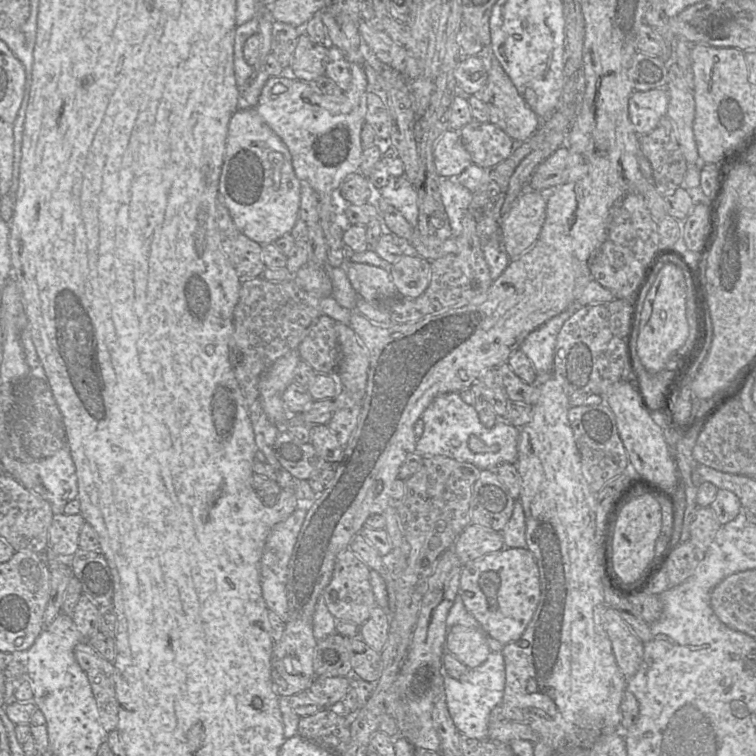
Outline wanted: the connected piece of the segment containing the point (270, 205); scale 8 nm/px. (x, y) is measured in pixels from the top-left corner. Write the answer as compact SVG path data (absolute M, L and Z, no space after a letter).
M255 108L236 110L228 124L217 200L229 210L237 228L262 246L291 233L299 219L300 189L291 154L282 139Z

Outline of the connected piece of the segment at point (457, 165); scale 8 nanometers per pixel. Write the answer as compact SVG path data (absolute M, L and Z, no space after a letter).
M453 130L445 131L436 141L433 157L436 171L443 178L456 178L472 165L459 132Z

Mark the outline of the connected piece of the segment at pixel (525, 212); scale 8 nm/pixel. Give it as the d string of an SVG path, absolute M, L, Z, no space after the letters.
M525 189L501 222L504 251L510 259L528 252L537 241L546 217L546 193Z

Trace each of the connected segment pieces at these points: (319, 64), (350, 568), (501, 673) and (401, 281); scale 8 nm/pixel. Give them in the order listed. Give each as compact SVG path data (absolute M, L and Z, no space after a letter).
M305 33L301 34L289 66L296 78L309 82L323 76L329 48L314 42Z
M351 549L342 551L336 560L333 576L322 593L324 602L337 621L353 622L362 625L376 605L375 596L370 583L371 569Z
M491 652L487 660L470 669L461 679L444 676L444 691L449 713L461 735L489 740L488 727L494 707L502 703L505 688L505 663L501 652Z
M410 251L393 263L389 272L400 296L417 298L430 283L431 263Z

